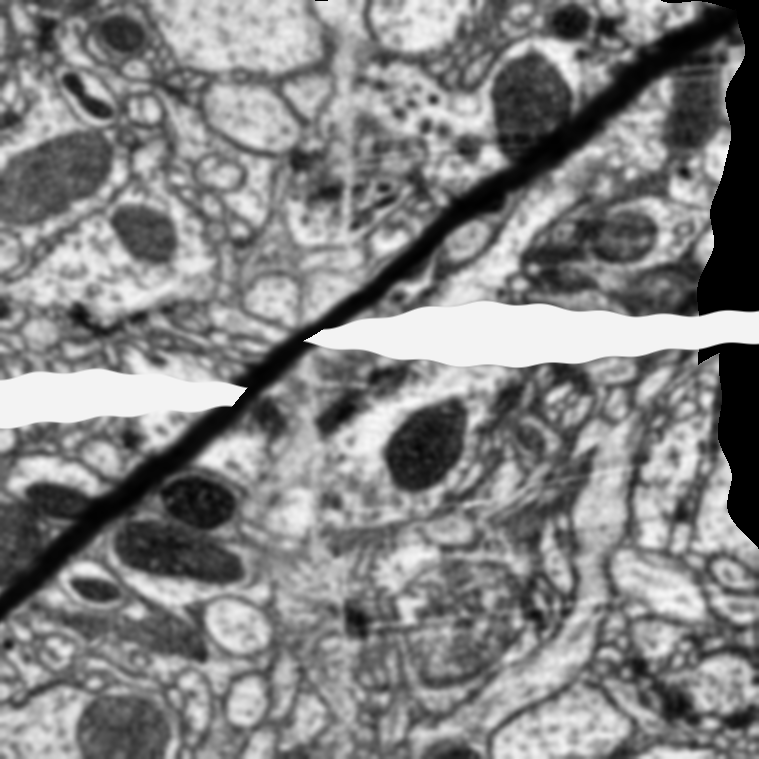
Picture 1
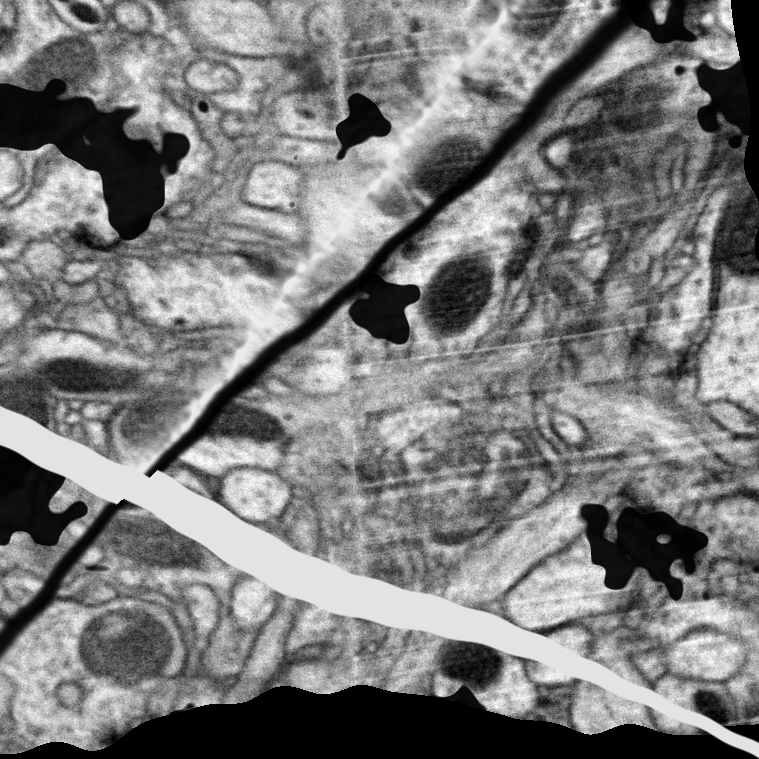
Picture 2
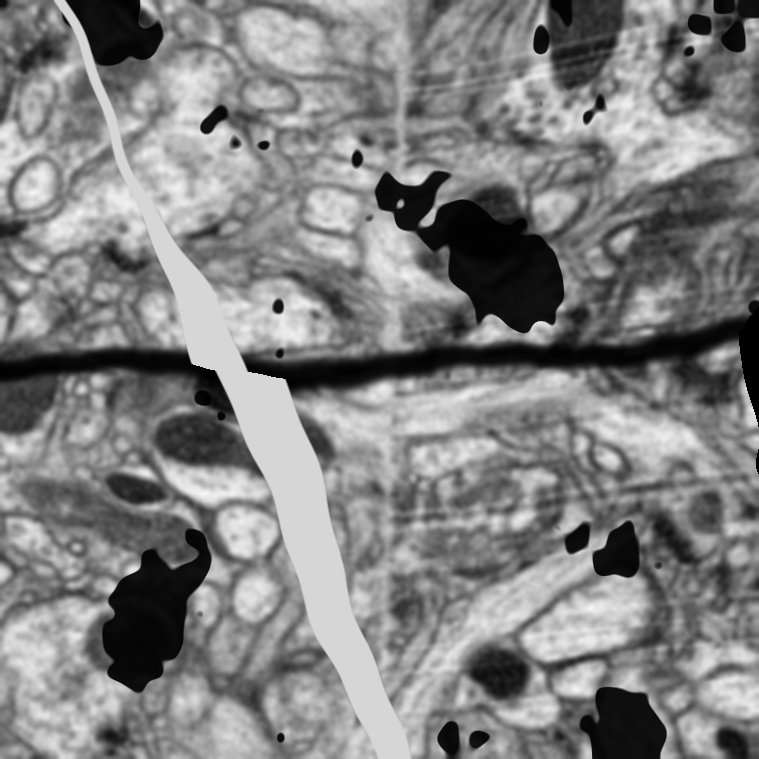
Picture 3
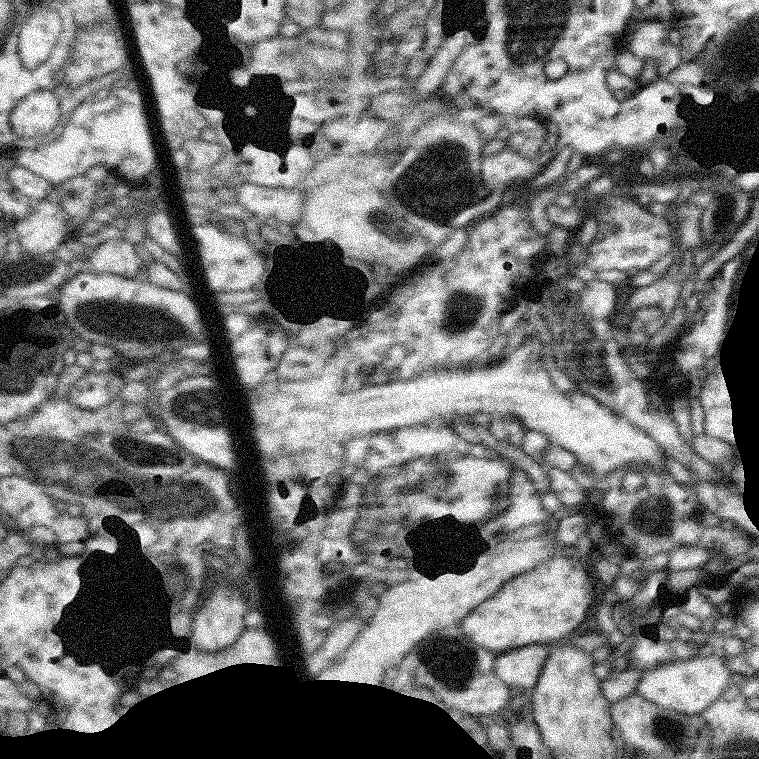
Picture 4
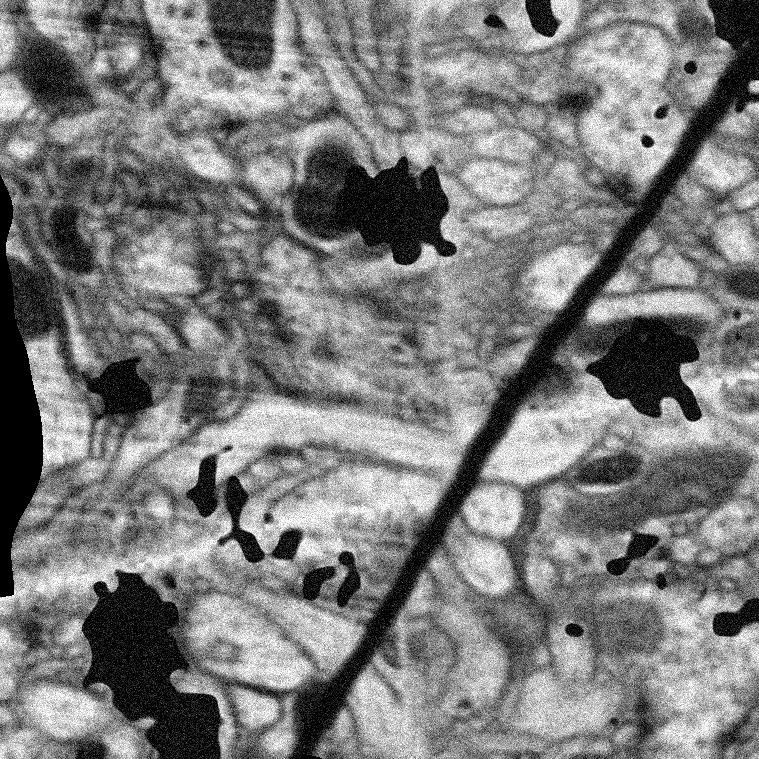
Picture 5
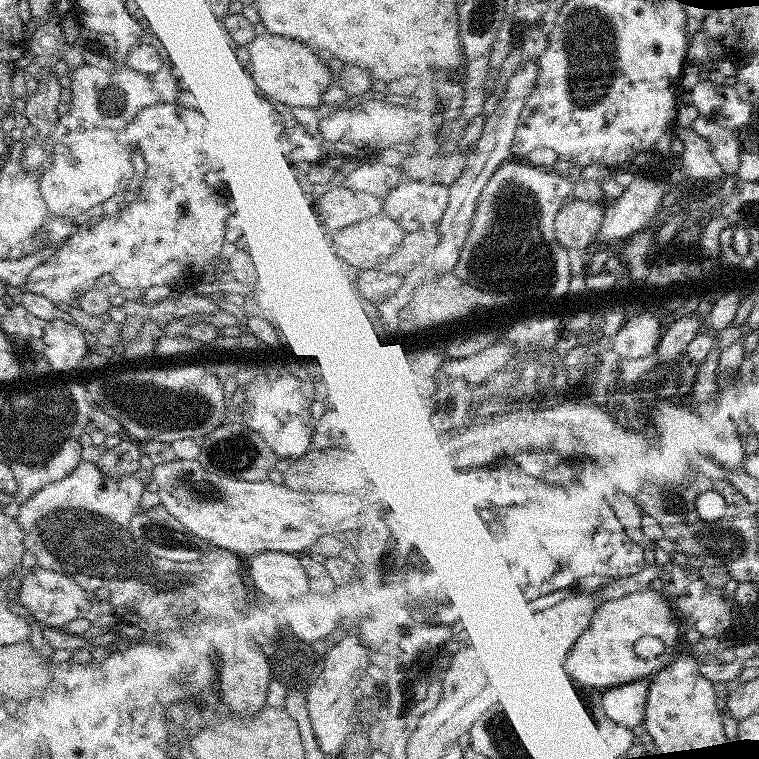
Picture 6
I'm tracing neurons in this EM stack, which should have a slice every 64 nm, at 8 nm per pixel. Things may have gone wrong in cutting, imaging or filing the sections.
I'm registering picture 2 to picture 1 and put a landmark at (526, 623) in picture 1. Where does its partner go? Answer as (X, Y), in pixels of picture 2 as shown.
(534, 474)

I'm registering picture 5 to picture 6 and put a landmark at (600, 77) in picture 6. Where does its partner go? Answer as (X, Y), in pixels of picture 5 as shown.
(234, 37)

